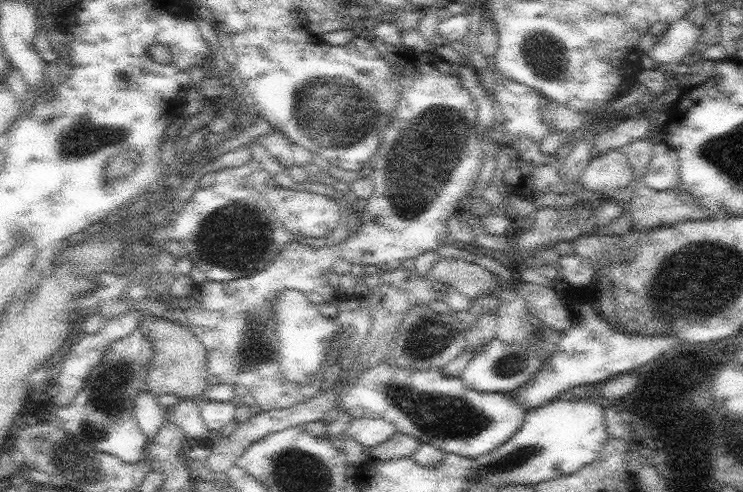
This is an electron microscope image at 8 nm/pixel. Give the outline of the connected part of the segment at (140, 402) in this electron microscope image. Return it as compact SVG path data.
M149 391L138 394L134 400L134 411L140 429L148 440L160 434L160 428L166 422L166 410L154 394Z

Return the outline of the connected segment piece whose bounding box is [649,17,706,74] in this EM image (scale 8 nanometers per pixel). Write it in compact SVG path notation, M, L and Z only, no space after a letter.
M683 17L669 26L649 52L649 57L655 64L654 69L670 74L682 63L684 56L692 54L695 44L704 39L705 31Z

